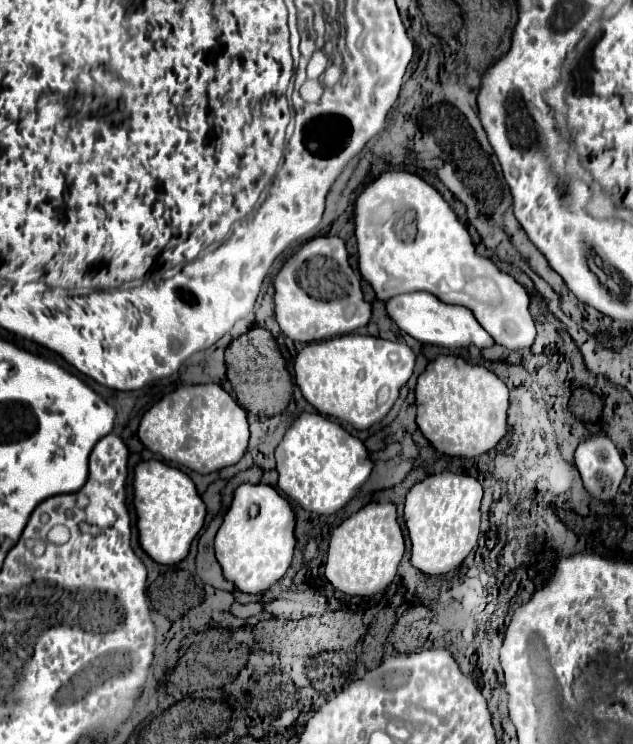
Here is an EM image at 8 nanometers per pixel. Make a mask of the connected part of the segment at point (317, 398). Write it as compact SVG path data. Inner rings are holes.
M344 334L306 344L294 362L294 382L306 402L318 412L346 420L354 428L364 430L388 414L400 388L412 376L414 360L416 356L408 344L368 334Z

